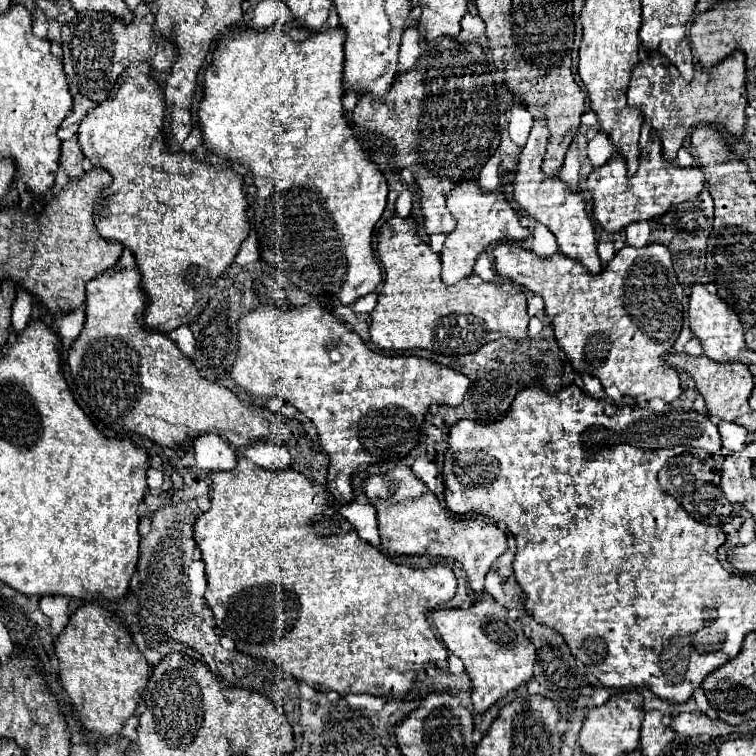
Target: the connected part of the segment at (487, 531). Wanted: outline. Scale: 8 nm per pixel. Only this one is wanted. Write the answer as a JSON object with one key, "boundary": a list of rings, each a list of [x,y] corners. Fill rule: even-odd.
{"boundary":[[[398,463],[386,475],[376,475],[364,481],[364,491],[370,503],[378,511],[378,529],[382,539],[382,549],[390,555],[430,555],[448,557],[458,561],[474,593],[484,591],[484,577],[494,565],[494,561],[506,551],[506,533],[496,523],[486,523],[482,519],[448,515],[440,507],[436,495],[414,477],[412,469]]]}

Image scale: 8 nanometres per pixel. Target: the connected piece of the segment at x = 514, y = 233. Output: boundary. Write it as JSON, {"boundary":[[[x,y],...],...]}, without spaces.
{"boundary":[[[462,183],[450,191],[446,203],[448,203],[448,211],[456,219],[456,229],[450,235],[446,235],[446,243],[440,255],[444,285],[456,285],[464,277],[472,275],[472,267],[478,255],[482,255],[490,245],[506,243],[506,241],[524,243],[530,237],[528,229],[518,223],[520,221],[518,211],[510,207],[510,203],[500,191],[482,193],[478,183]]]}

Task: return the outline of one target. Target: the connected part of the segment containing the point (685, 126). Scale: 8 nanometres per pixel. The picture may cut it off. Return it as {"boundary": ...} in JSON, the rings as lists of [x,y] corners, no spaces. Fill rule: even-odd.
{"boundary":[[[734,51],[722,63],[700,69],[700,75],[686,83],[678,69],[670,65],[662,55],[646,55],[636,65],[632,81],[628,87],[628,103],[638,109],[644,117],[644,123],[652,127],[652,133],[662,143],[662,155],[666,161],[674,161],[678,149],[690,131],[700,125],[722,127],[732,137],[742,137],[746,125],[746,89],[744,89],[744,53]]]}

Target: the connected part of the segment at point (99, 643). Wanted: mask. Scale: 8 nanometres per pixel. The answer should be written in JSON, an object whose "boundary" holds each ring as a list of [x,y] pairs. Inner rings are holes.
{"boundary":[[[86,603],[70,617],[54,645],[60,661],[60,683],[82,727],[102,737],[118,735],[126,719],[134,715],[148,677],[148,663],[136,649],[130,631],[116,623],[100,605]]]}

